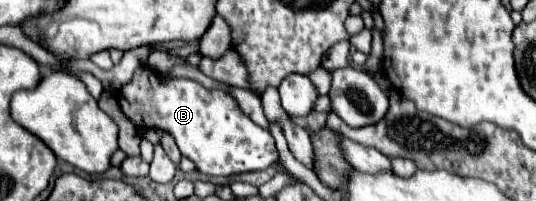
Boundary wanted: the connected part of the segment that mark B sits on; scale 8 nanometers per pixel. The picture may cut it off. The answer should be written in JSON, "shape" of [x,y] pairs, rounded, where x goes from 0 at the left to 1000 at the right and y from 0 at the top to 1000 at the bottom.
{"shape":[[[274,323],[256,333],[248,393],[222,443],[222,532],[233,582],[256,622],[259,652],[278,632],[304,642],[323,672],[341,781],[356,791],[368,841],[390,881],[427,881],[457,851],[491,851],[521,791],[513,692],[502,652],[472,612],[446,532],[446,512],[416,443],[386,443],[360,393],[300,393],[293,353]]]}

